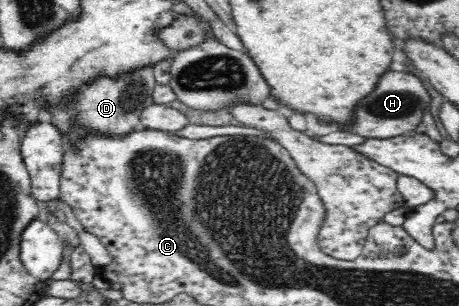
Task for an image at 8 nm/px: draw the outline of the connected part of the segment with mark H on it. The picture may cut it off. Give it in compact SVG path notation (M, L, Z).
M404 70L386 71L374 86L374 90L358 101L352 110L352 122L339 124L339 122L322 122L330 126L336 126L340 131L350 132L360 137L368 138L394 138L400 135L408 135L418 129L421 132L422 110L430 106L430 96L416 77Z

